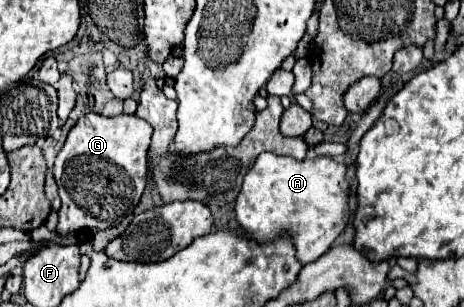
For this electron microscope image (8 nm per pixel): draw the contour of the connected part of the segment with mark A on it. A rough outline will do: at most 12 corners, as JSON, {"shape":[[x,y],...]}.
{"shape":[[263,152],[235,214],[323,256],[351,216],[347,164]]}

